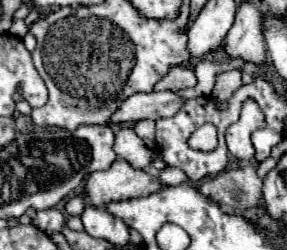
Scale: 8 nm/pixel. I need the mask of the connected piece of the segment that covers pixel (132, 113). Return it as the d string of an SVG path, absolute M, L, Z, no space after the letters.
M136 92L126 98L120 108L110 116L110 124L126 124L142 118L158 120L174 116L184 100L174 92Z

